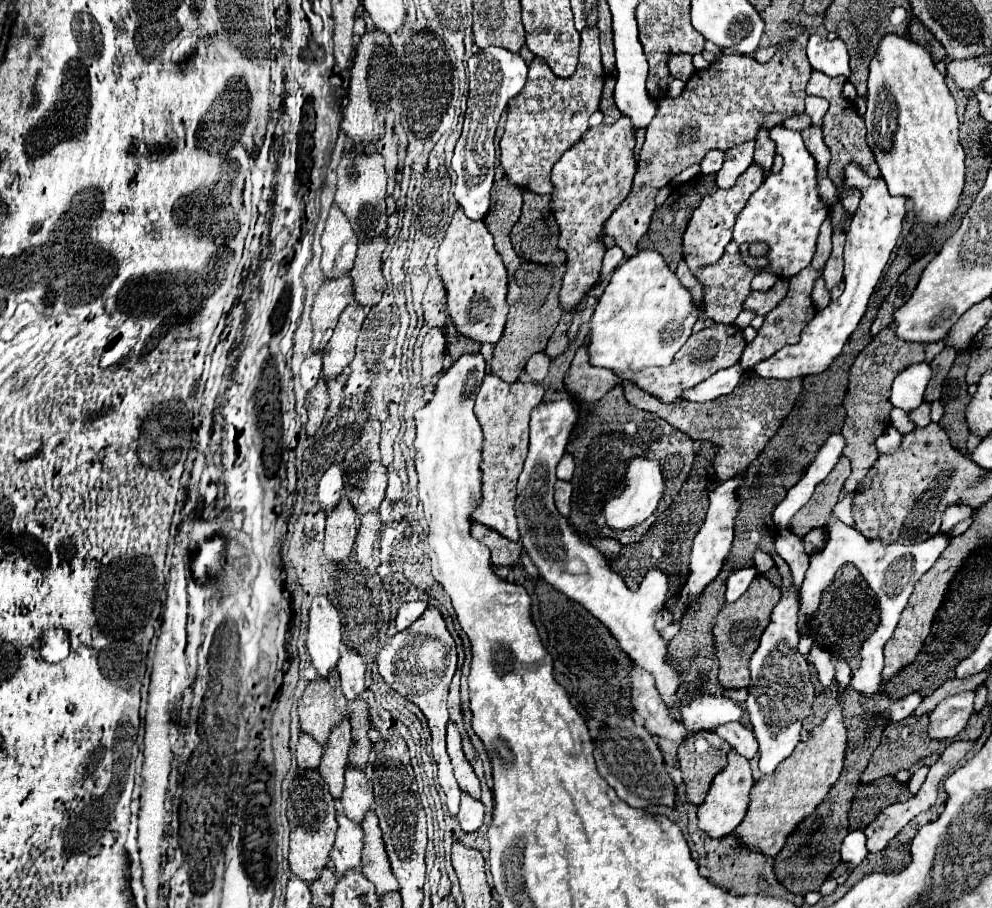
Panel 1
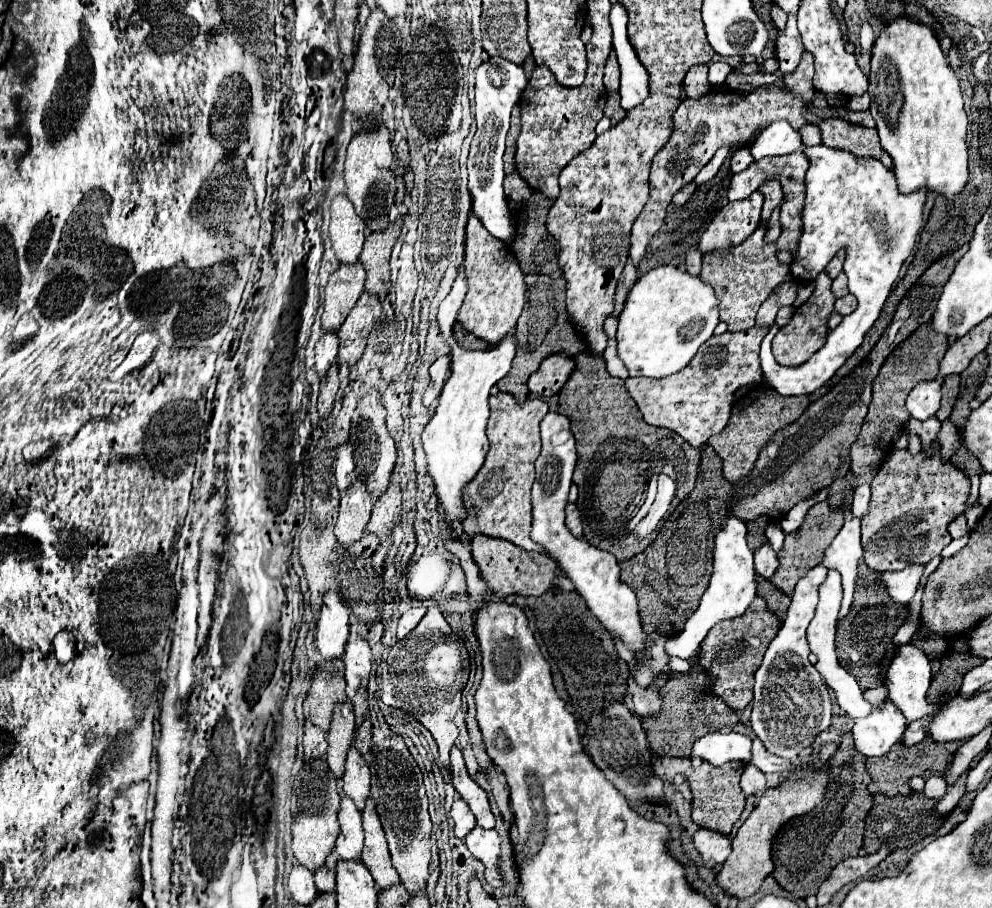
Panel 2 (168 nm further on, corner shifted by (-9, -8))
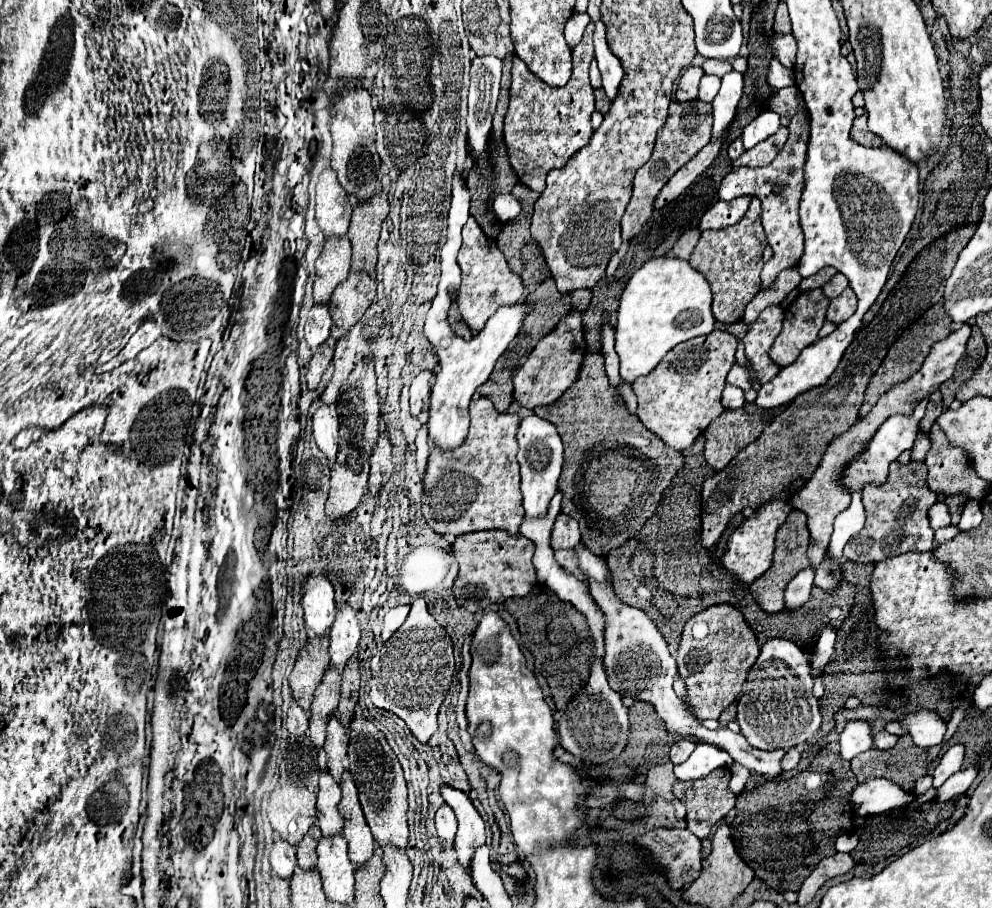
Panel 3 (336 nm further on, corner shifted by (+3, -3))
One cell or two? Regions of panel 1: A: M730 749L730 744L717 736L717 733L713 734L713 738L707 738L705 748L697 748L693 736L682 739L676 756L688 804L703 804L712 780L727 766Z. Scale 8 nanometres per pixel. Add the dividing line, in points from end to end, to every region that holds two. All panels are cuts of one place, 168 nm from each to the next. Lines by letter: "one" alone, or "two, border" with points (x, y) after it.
A: one

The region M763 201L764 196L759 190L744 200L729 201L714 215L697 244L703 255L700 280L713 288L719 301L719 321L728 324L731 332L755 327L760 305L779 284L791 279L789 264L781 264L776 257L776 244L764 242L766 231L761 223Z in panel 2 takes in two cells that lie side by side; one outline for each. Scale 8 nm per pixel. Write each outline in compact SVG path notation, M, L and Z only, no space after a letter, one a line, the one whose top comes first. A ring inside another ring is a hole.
M755 190L749 198L729 201L714 215L697 244L703 256L715 251L739 246L761 226L761 210L764 196Z
M761 224L739 246L703 256L700 280L713 288L719 301L719 321L728 324L728 331L741 332L755 327L760 305L779 284L791 279L789 264L781 264L778 261L776 244L766 244L764 234L766 231Z

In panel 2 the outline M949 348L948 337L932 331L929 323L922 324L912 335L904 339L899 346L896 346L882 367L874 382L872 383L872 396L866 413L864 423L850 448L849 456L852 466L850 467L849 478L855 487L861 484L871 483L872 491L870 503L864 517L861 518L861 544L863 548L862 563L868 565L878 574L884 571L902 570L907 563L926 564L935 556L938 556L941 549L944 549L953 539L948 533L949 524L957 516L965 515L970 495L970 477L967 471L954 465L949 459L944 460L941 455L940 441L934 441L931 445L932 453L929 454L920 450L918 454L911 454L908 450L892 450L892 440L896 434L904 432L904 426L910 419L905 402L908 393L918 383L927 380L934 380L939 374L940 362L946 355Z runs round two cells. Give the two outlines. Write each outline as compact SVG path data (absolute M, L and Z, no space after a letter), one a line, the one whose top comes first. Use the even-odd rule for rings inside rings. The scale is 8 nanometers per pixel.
M929 323L922 324L912 335L904 339L899 346L896 346L882 367L874 382L872 383L872 396L866 413L864 423L850 448L849 456L852 466L850 467L849 478L855 487L861 484L868 484L876 477L881 464L884 464L888 455L892 453L892 440L896 434L904 432L904 426L910 419L905 402L908 393L918 383L927 380L934 380L939 374L940 362L946 355L949 348L948 337L932 331Z
M940 441L932 442L931 450L931 454L924 449L918 454L911 454L906 449L893 450L871 481L872 497L867 512L861 518L861 544L864 550L862 563L878 574L884 571L902 570L907 567L907 563L930 562L953 540L948 533L949 524L955 517L965 515L969 509L971 482L967 471L954 465L949 459L942 458Z

